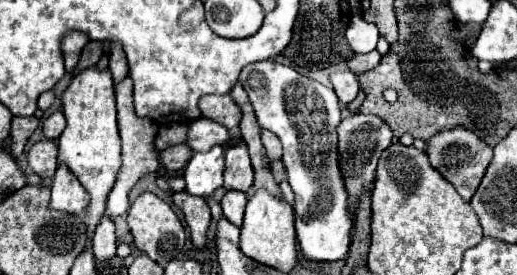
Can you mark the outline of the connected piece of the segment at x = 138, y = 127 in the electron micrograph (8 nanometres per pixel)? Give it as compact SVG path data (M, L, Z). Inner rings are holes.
M125 76L119 84L115 84L115 94L117 94L117 120L119 120L119 134L121 134L123 150L121 150L121 170L119 170L117 182L107 198L105 214L111 218L123 216L127 212L127 208L129 208L127 194L135 186L135 182L141 176L159 170L159 158L157 158L157 150L153 144L153 140L157 136L157 124L153 122L153 118L139 118L133 112L133 80L131 80L131 76Z

